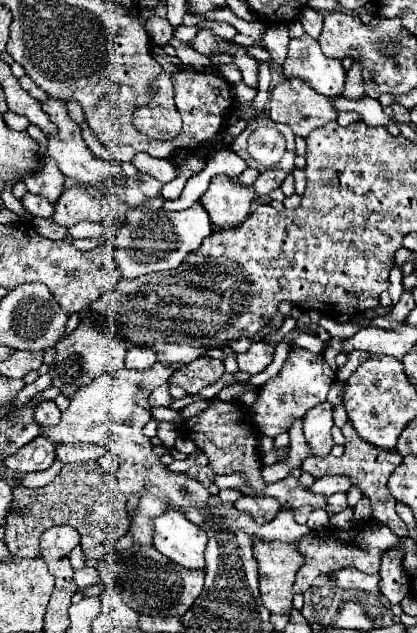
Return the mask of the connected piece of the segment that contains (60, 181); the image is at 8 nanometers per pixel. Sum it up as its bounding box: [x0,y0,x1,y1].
[22,155,64,203]

